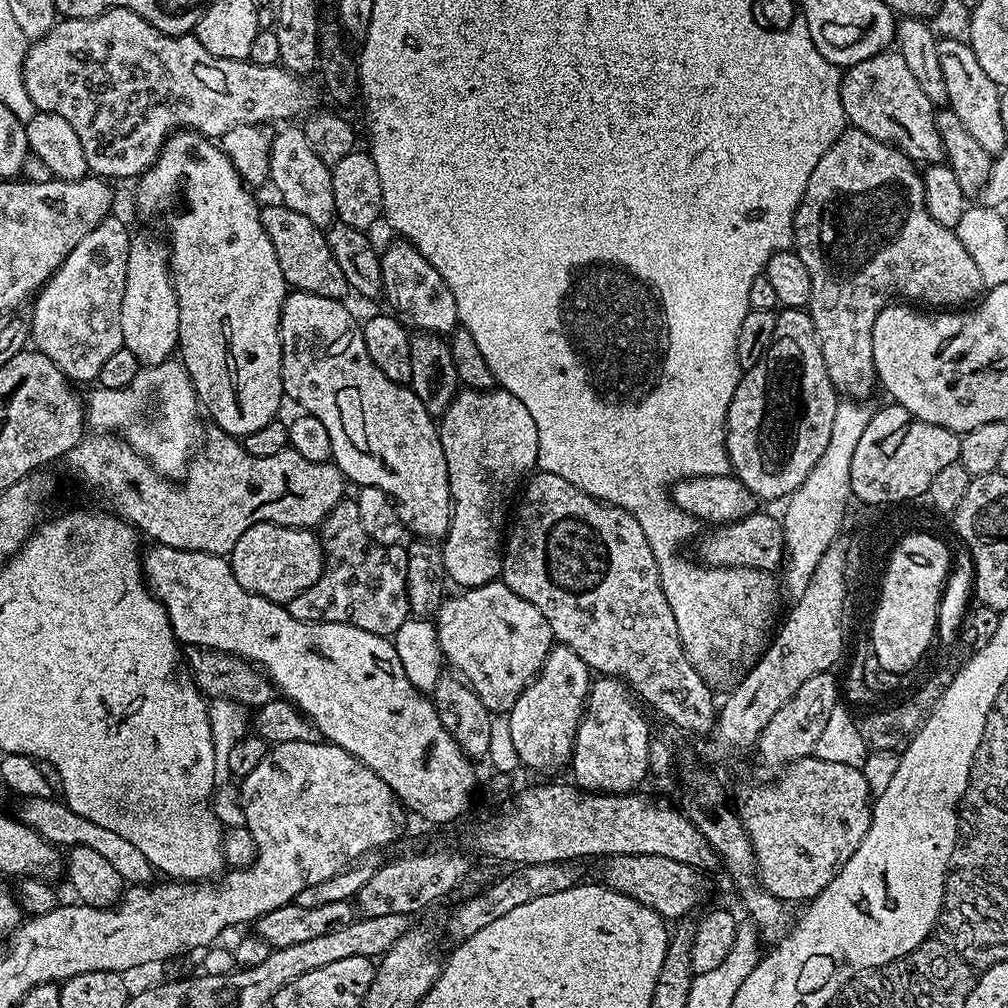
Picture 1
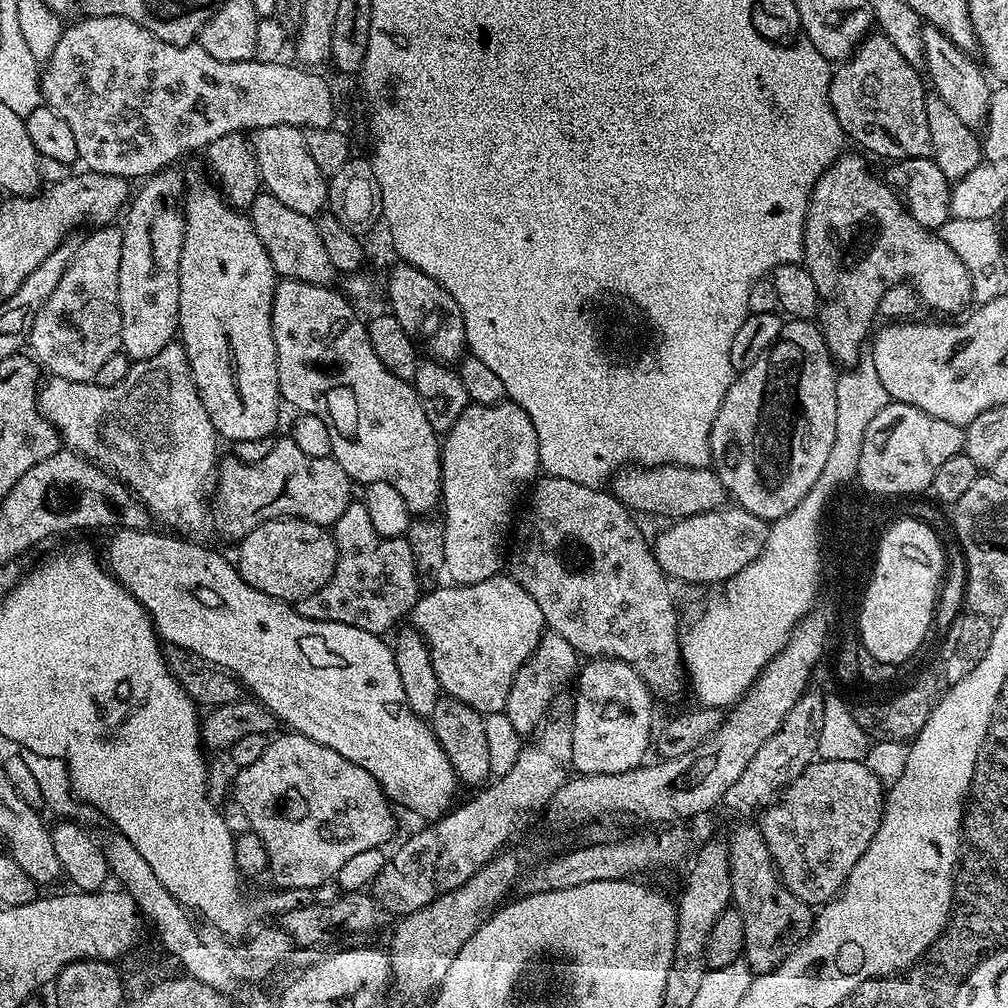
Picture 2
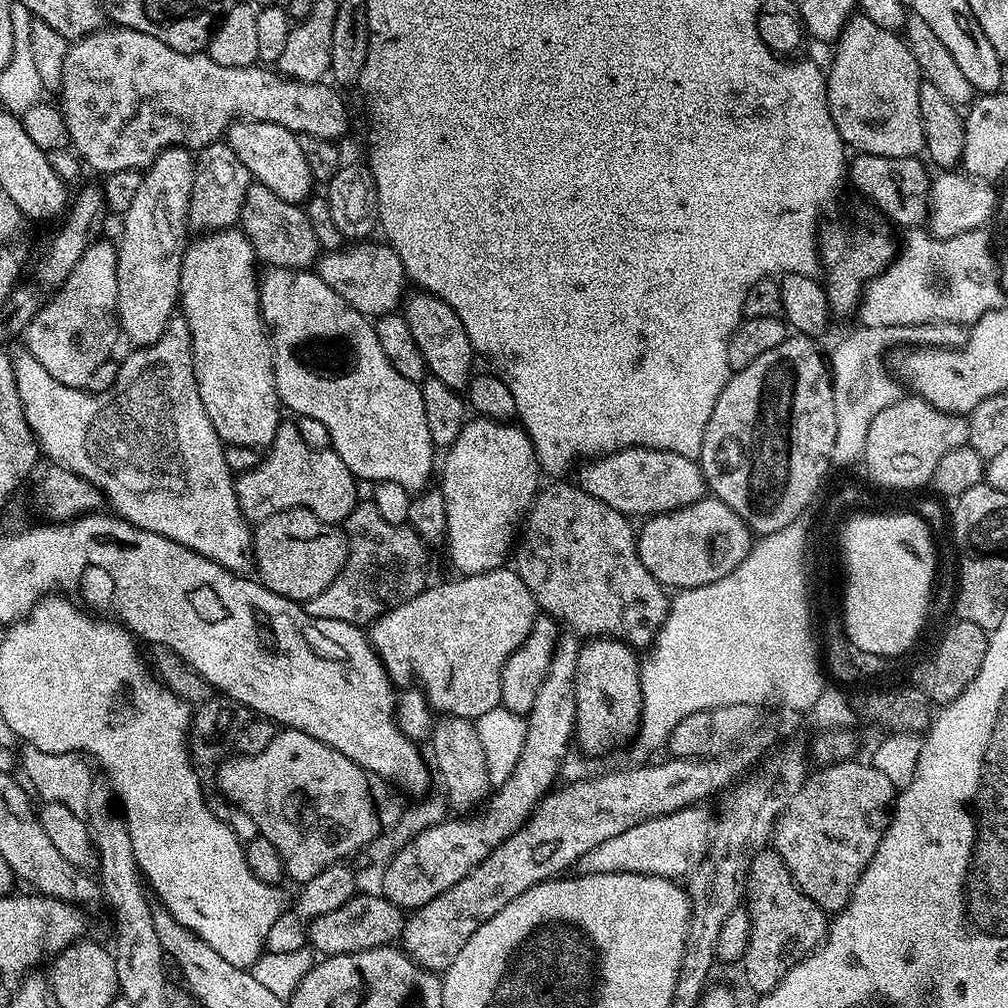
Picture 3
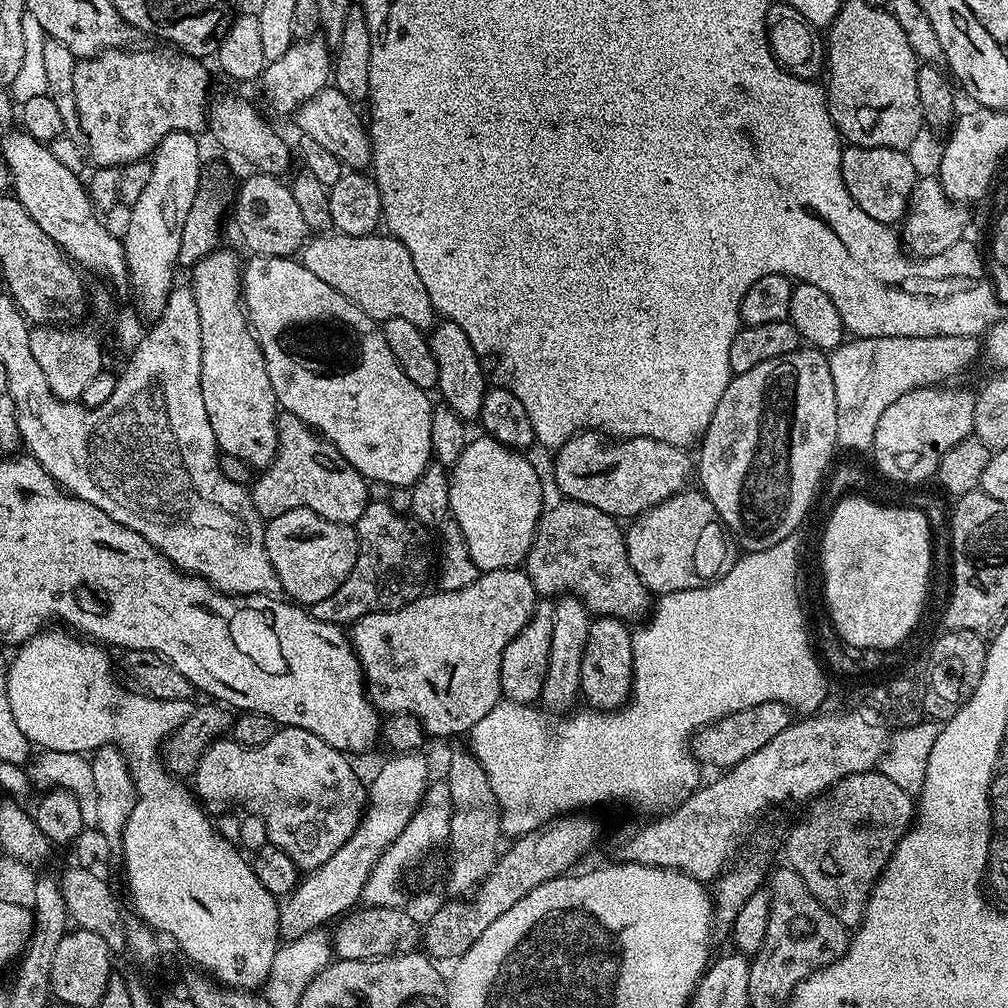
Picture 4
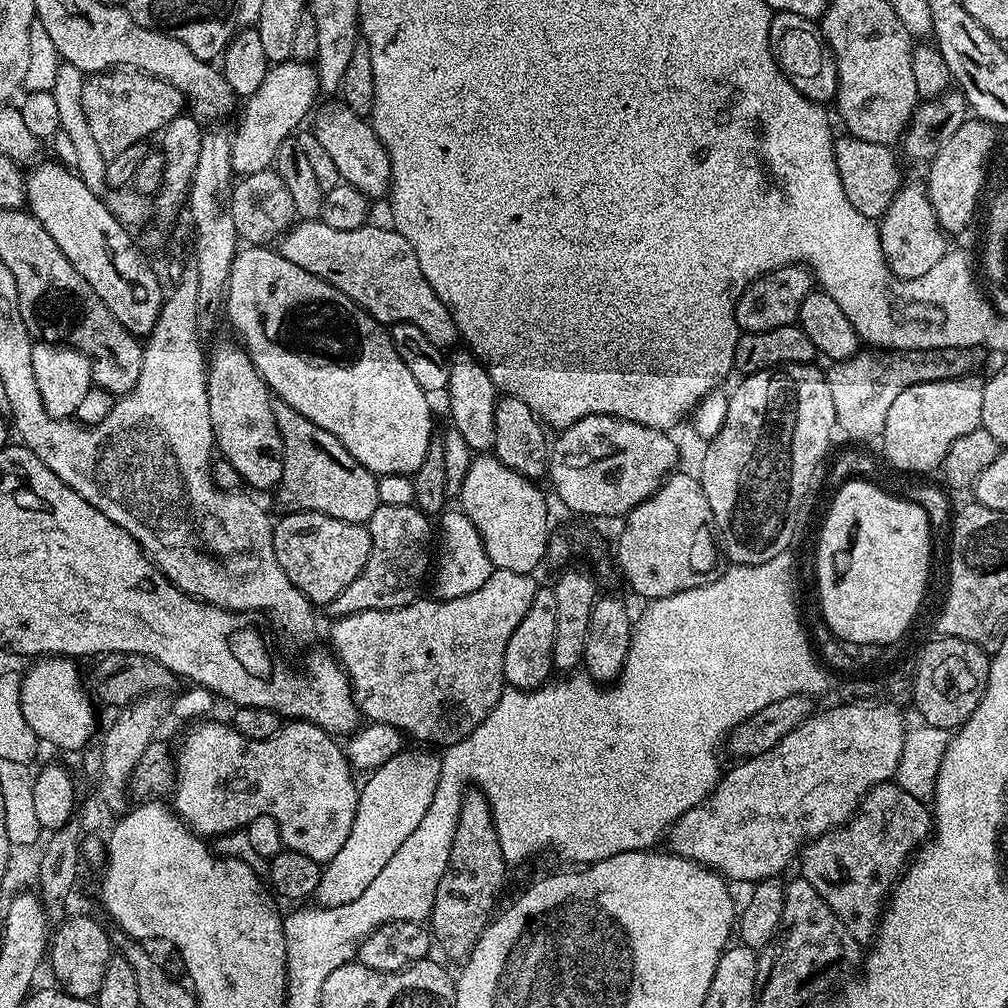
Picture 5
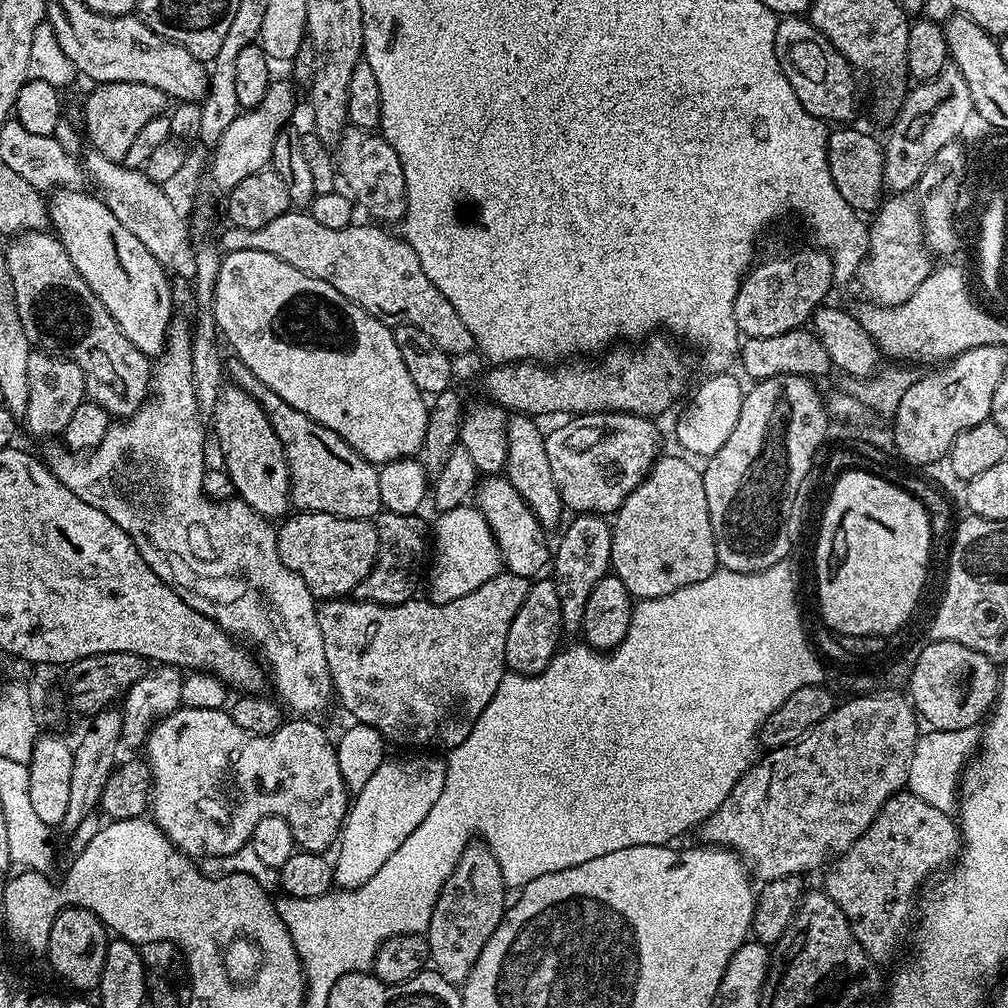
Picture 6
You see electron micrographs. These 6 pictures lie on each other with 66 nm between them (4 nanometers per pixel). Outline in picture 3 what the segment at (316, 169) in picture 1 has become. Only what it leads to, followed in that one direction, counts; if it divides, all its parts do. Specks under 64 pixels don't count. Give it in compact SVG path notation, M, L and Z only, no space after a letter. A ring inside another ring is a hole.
M237 120L228 126L226 142L234 154L238 154L242 166L250 170L253 181L274 190L278 198L286 198L286 202L291 204L303 205L313 195L314 181L310 166L306 166L306 157L302 155L300 136L297 133L274 122Z

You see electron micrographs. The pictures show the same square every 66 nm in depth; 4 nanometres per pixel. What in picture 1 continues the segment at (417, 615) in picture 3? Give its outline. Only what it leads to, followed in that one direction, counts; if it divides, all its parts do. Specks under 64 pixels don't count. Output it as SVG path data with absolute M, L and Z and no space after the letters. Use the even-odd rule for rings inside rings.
M497 578L489 584L483 584L477 588L463 589L459 594L461 596L449 595L434 613L437 642L440 643L440 649L444 652L445 661L447 661L449 665L453 664L453 666L457 668L453 669L455 669L463 679L468 681L468 685L478 694L478 698L482 698L482 702L488 707L489 712L493 714L506 714L514 706L514 702L518 698L521 690L537 676L541 666L544 665L548 651L554 646L552 631L546 622L546 618L542 618L542 610L538 610L538 606L530 606L530 602L526 602L526 598L518 598L518 594L514 594L514 590L510 590L510 586L506 586L503 579Z

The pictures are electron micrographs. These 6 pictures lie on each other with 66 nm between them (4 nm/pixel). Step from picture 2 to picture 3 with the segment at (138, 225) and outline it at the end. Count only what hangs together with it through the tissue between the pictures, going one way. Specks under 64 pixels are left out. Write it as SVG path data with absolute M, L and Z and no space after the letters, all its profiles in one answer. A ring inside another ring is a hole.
M177 146L162 150L141 175L130 210L122 214L124 225L120 228L116 250L116 315L121 333L126 340L128 336L132 346L158 342L180 303L180 267L190 240L188 203L192 197L194 169L196 162L189 149Z

